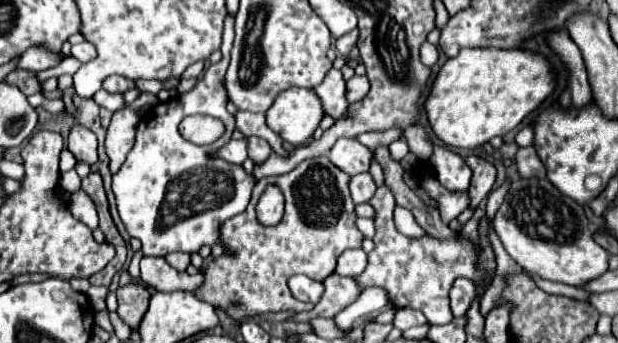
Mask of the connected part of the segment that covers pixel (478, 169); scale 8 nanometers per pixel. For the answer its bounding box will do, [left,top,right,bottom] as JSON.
[465,155,497,207]

